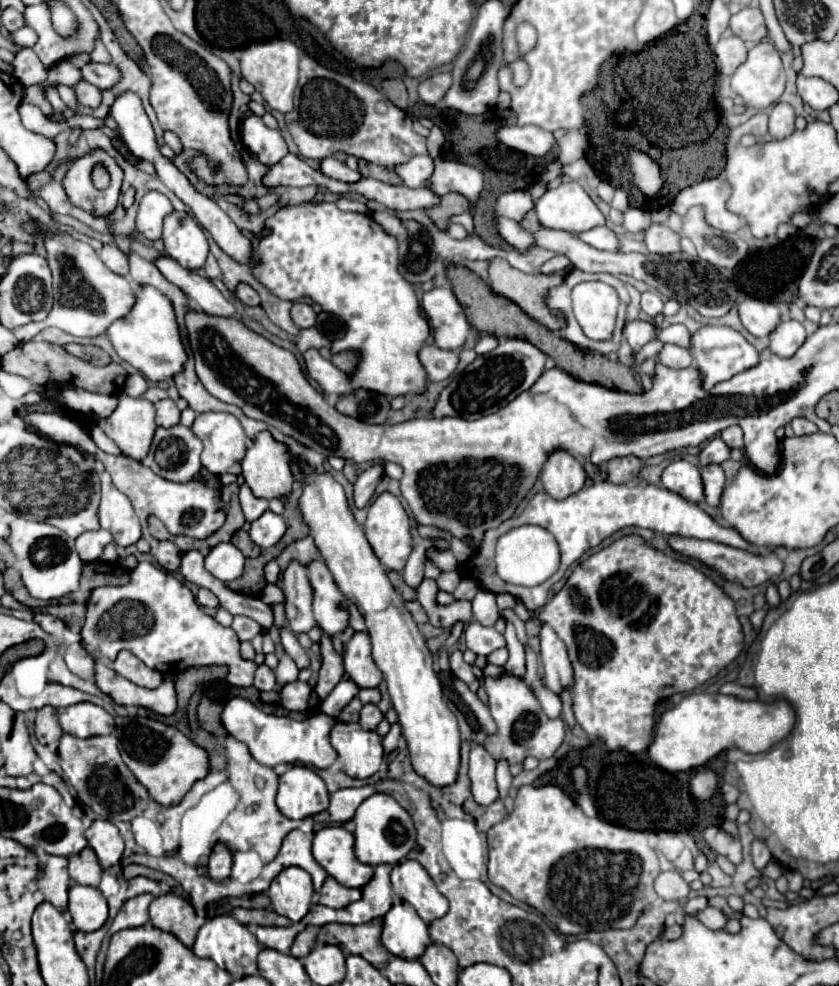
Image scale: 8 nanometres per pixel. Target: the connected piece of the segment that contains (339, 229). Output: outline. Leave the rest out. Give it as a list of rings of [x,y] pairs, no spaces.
[[[301,202],[301,204],[293,204],[293,206],[281,206],[273,216],[269,216],[269,218],[265,220],[265,232],[269,232],[269,234],[265,234],[265,236],[259,240],[257,248],[253,250],[251,274],[253,274],[271,294],[275,294],[277,298],[281,298],[281,300],[291,300],[291,302],[293,302],[293,300],[299,300],[301,296],[309,296],[309,298],[311,298],[313,302],[317,302],[325,312],[331,312],[331,314],[335,314],[335,316],[341,316],[341,318],[347,322],[347,326],[349,326],[349,330],[346,331],[343,338],[332,341],[331,352],[333,352],[333,354],[339,354],[339,352],[345,352],[345,350],[355,352],[355,354],[357,354],[357,368],[355,368],[355,372],[353,372],[353,374],[345,374],[343,370],[339,370],[339,368],[337,368],[335,364],[331,364],[329,360],[309,360],[309,356],[307,356],[307,352],[305,352],[303,358],[305,358],[309,376],[311,376],[313,380],[317,380],[319,386],[321,386],[327,394],[339,394],[339,396],[345,396],[345,394],[349,394],[349,392],[353,392],[353,390],[357,390],[357,388],[373,390],[373,392],[379,392],[379,394],[383,394],[383,396],[387,396],[387,398],[395,398],[395,396],[399,396],[399,394],[417,394],[417,392],[423,392],[425,386],[427,386],[427,372],[425,372],[425,368],[421,366],[421,362],[419,362],[419,358],[417,358],[417,352],[419,352],[419,348],[425,344],[425,340],[427,340],[427,336],[429,336],[429,324],[427,324],[425,315],[420,307],[420,302],[417,296],[415,296],[413,284],[407,284],[407,280],[403,280],[403,276],[399,274],[399,268],[397,268],[397,264],[399,264],[397,240],[393,238],[393,236],[387,236],[387,232],[383,232],[383,228],[381,228],[371,216],[367,216],[367,214],[355,214],[355,212],[343,212],[343,210],[339,210],[333,202],[319,202],[319,204]]]

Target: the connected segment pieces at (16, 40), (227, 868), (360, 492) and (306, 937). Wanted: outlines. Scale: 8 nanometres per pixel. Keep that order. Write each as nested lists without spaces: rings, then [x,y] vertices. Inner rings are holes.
[[[23,26],[23,28],[15,30],[15,32],[11,32],[9,40],[11,40],[13,44],[21,46],[21,48],[31,48],[31,46],[35,44],[35,40],[37,40],[37,34],[35,34],[29,26]]]
[[[215,844],[211,856],[209,856],[209,876],[213,880],[225,880],[231,874],[231,866],[233,866],[233,854],[225,844]]]
[[[375,464],[375,466],[371,466],[359,474],[359,478],[355,482],[355,492],[353,492],[357,508],[363,508],[371,500],[381,478],[383,478],[383,464]]]
[[[307,926],[307,928],[295,938],[295,942],[293,942],[293,946],[291,946],[291,956],[303,960],[303,958],[311,952],[311,948],[315,946],[317,932],[319,932],[317,926]]]

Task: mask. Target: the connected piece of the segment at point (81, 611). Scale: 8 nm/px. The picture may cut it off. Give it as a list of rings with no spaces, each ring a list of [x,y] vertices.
[[[53,604],[53,606],[45,606],[45,612],[57,616],[75,632],[79,632],[79,628],[83,626],[83,620],[85,620],[85,604],[67,604],[67,606]]]

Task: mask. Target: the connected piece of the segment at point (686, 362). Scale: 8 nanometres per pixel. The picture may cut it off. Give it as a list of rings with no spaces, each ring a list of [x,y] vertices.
[[[663,346],[661,348],[661,364],[671,366],[671,368],[689,368],[691,366],[691,354],[687,348],[681,346]]]

